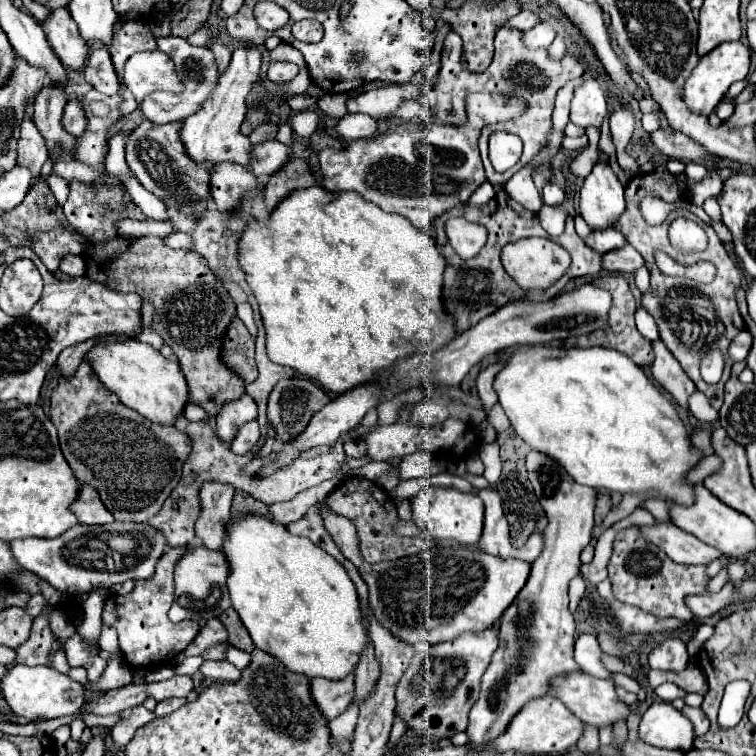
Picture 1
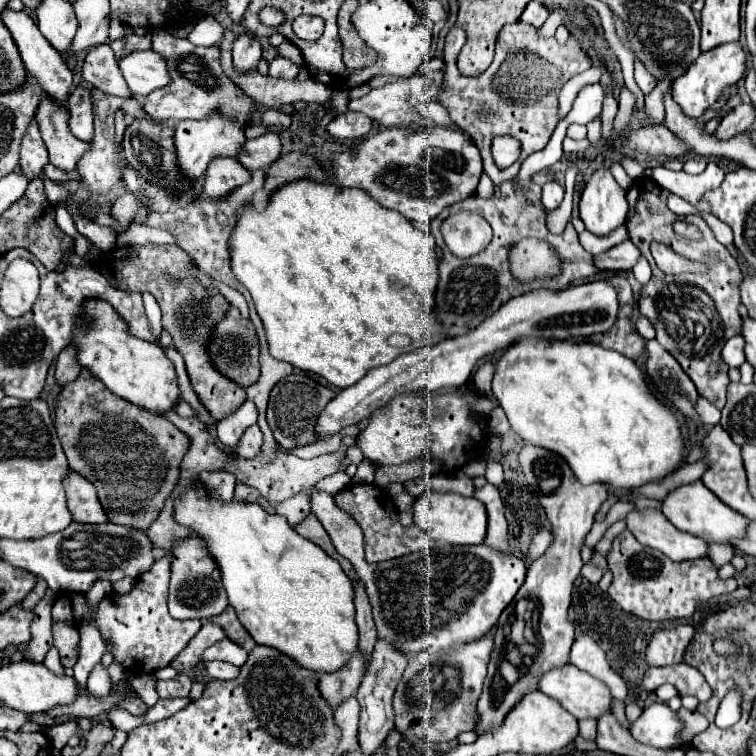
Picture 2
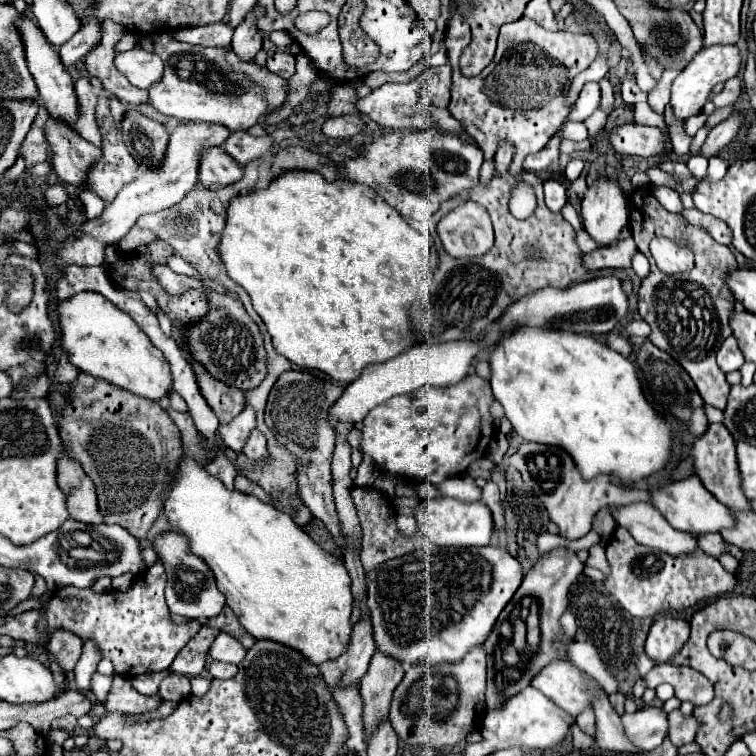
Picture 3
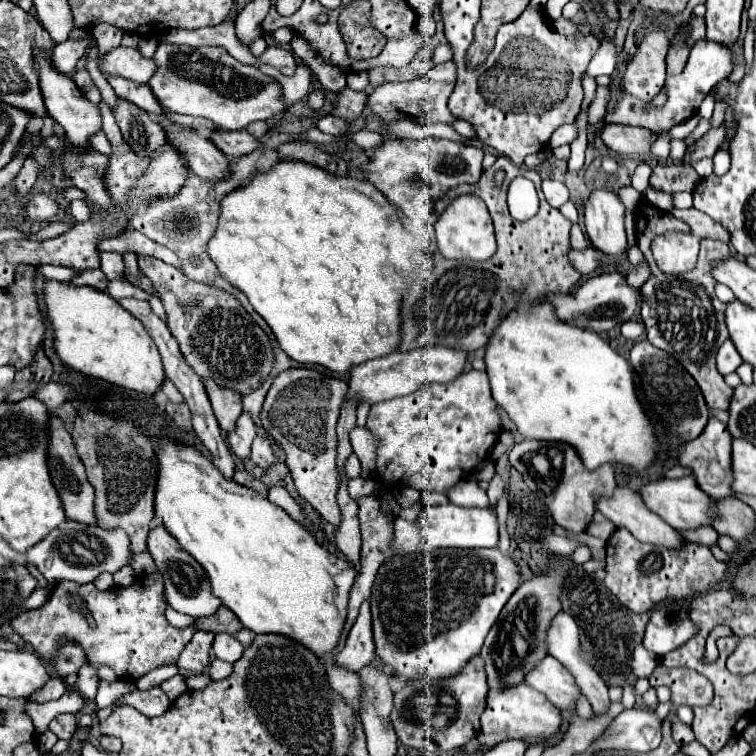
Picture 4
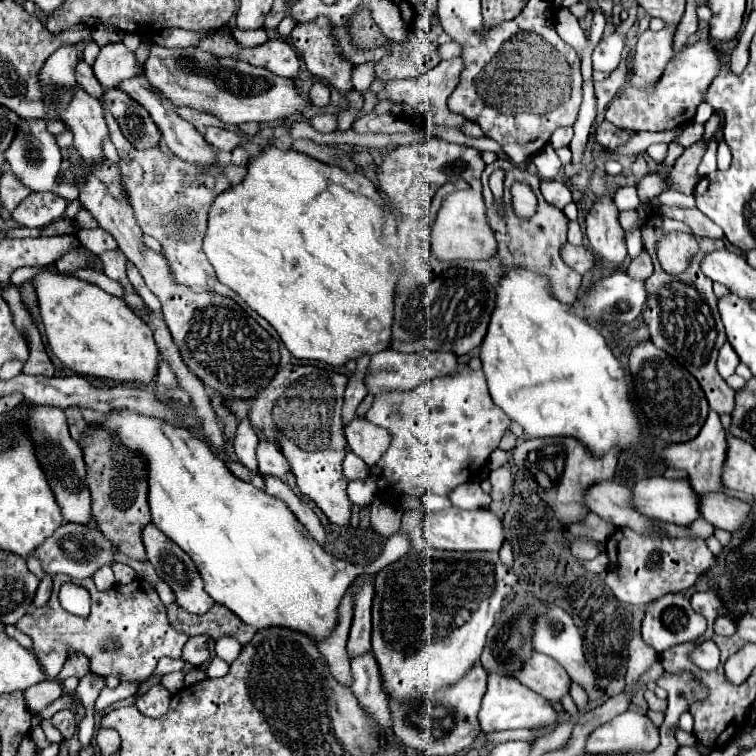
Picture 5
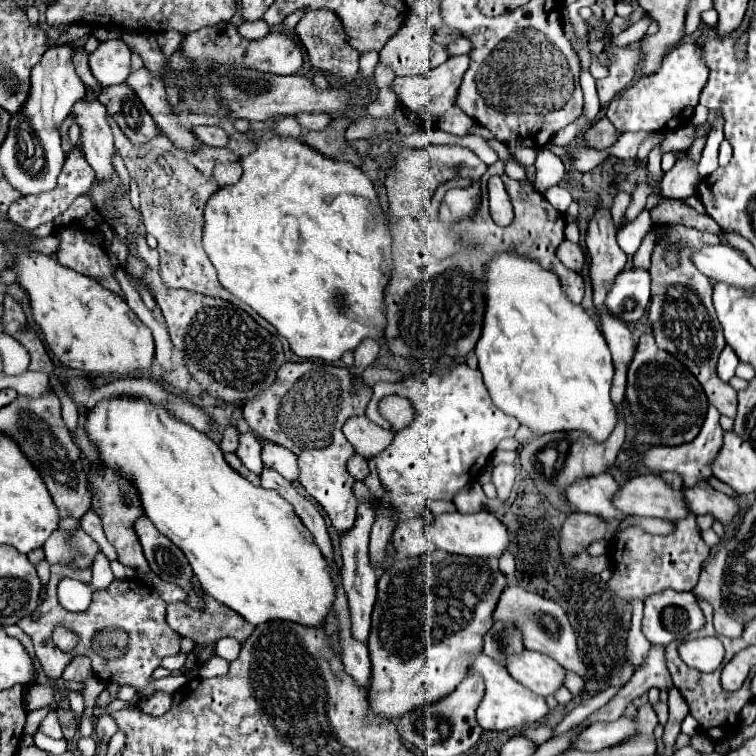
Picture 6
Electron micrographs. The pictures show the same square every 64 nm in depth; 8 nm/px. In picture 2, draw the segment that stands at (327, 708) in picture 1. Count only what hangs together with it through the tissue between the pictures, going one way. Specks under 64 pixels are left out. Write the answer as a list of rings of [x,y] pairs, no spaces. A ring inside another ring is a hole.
[[[356,650],[350,664],[346,664],[342,672],[318,674],[320,696],[330,704],[332,710],[336,710],[346,698],[356,696],[356,690],[362,680],[362,664],[364,660],[360,656],[360,650]]]

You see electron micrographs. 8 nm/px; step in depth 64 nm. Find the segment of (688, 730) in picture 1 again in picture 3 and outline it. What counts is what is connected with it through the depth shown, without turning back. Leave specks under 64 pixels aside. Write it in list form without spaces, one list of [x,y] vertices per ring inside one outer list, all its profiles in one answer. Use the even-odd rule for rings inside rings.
[[[644,706],[634,714],[624,714],[626,736],[642,750],[658,748],[668,736],[668,714],[658,706]]]

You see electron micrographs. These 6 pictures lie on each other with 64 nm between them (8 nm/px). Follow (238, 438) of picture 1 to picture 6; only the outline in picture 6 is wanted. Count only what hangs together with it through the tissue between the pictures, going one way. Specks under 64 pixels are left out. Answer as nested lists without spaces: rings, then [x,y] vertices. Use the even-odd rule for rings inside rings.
[[[264,442],[262,444],[262,464],[266,468],[280,472],[290,482],[298,480],[296,456],[292,456],[292,452],[288,452],[288,448],[284,446],[278,446],[274,442]]]

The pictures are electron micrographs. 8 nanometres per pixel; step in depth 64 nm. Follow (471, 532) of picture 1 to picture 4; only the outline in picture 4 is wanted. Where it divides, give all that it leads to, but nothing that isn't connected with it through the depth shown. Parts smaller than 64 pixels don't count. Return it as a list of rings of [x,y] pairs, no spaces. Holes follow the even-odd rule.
[[[448,502],[424,508],[418,524],[422,540],[432,548],[494,548],[498,544],[498,520],[492,508],[462,508]]]

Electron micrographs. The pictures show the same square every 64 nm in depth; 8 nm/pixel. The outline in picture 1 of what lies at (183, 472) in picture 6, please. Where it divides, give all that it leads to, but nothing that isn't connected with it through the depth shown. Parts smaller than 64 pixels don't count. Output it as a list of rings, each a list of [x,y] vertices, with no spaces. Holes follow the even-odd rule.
[[[246,516],[236,524],[230,522],[224,554],[230,562],[228,590],[232,606],[250,632],[256,648],[280,660],[288,672],[304,674],[306,678],[342,680],[356,670],[360,654],[368,644],[368,634],[360,622],[362,614],[356,586],[340,562],[310,540],[292,536],[286,526],[274,524],[262,516]]]

